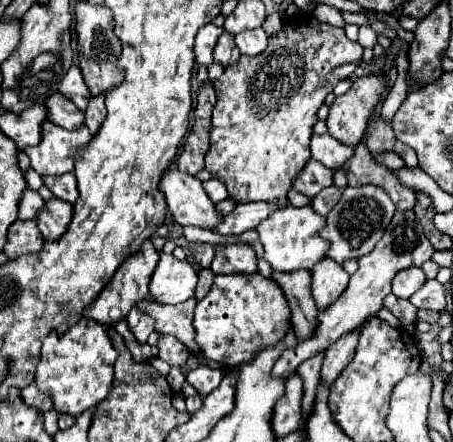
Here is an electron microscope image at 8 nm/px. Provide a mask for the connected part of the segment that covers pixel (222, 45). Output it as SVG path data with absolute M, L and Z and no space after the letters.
M223 33L217 41L217 47L215 47L215 63L229 67L229 65L235 65L239 61L239 57L241 57L241 53L239 53L233 37Z

